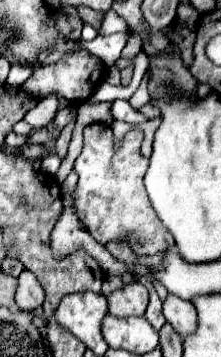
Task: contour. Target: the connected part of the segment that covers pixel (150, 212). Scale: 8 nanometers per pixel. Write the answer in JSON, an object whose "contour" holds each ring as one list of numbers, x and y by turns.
{"contour":[[103,122,87,126,83,130,83,138,85,146,73,168,79,176,73,208,79,220,89,230,89,234,99,244,107,244,111,240,121,238,133,238,133,242,137,242,137,246,133,246,133,252,137,256,153,256,171,248,175,240,157,218,143,186,143,176,147,172,149,158,141,154,141,130,133,128,131,132,127,132,119,148,115,148,111,128]]}

